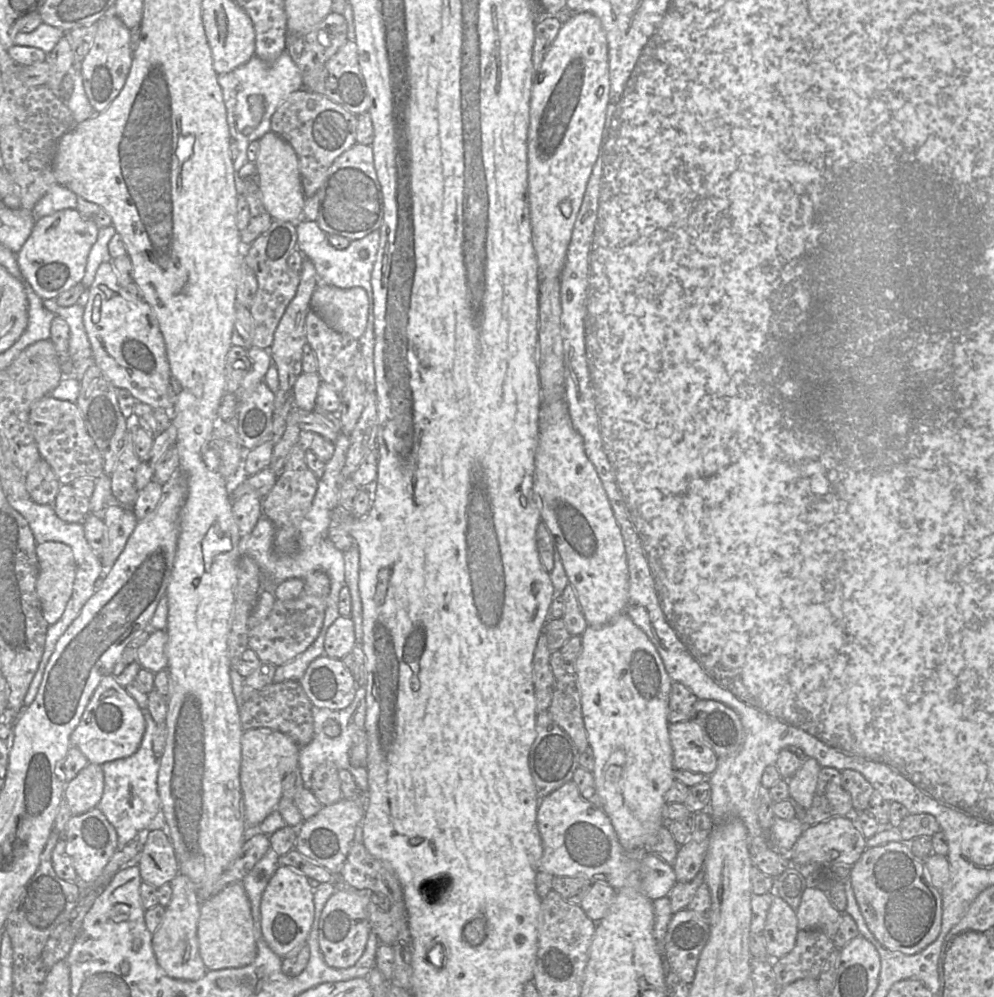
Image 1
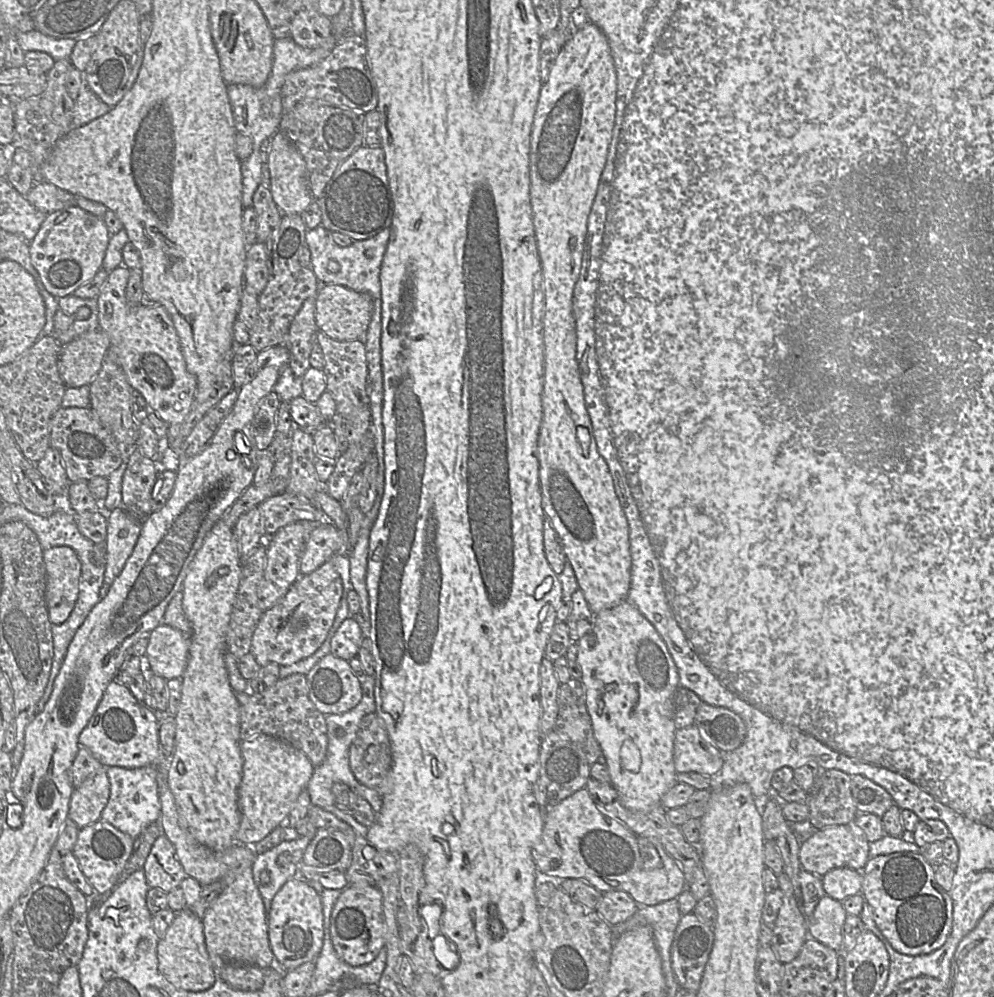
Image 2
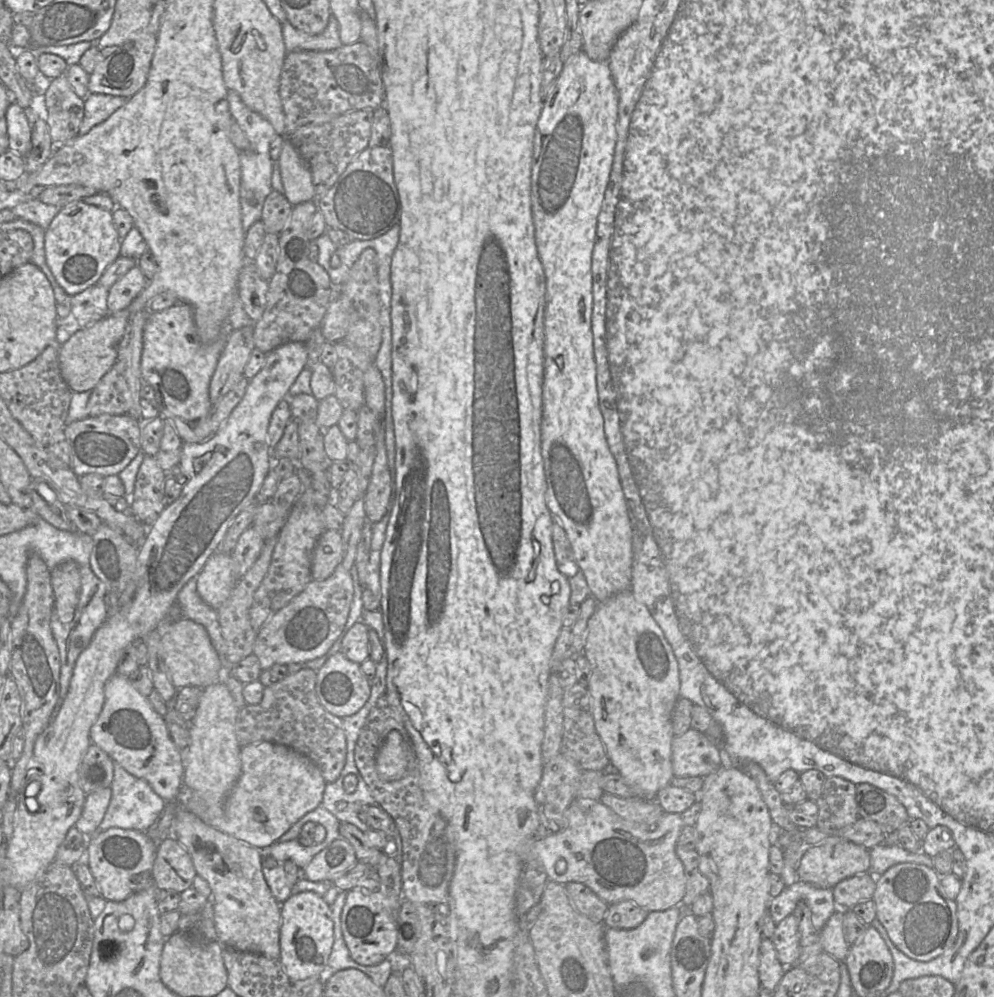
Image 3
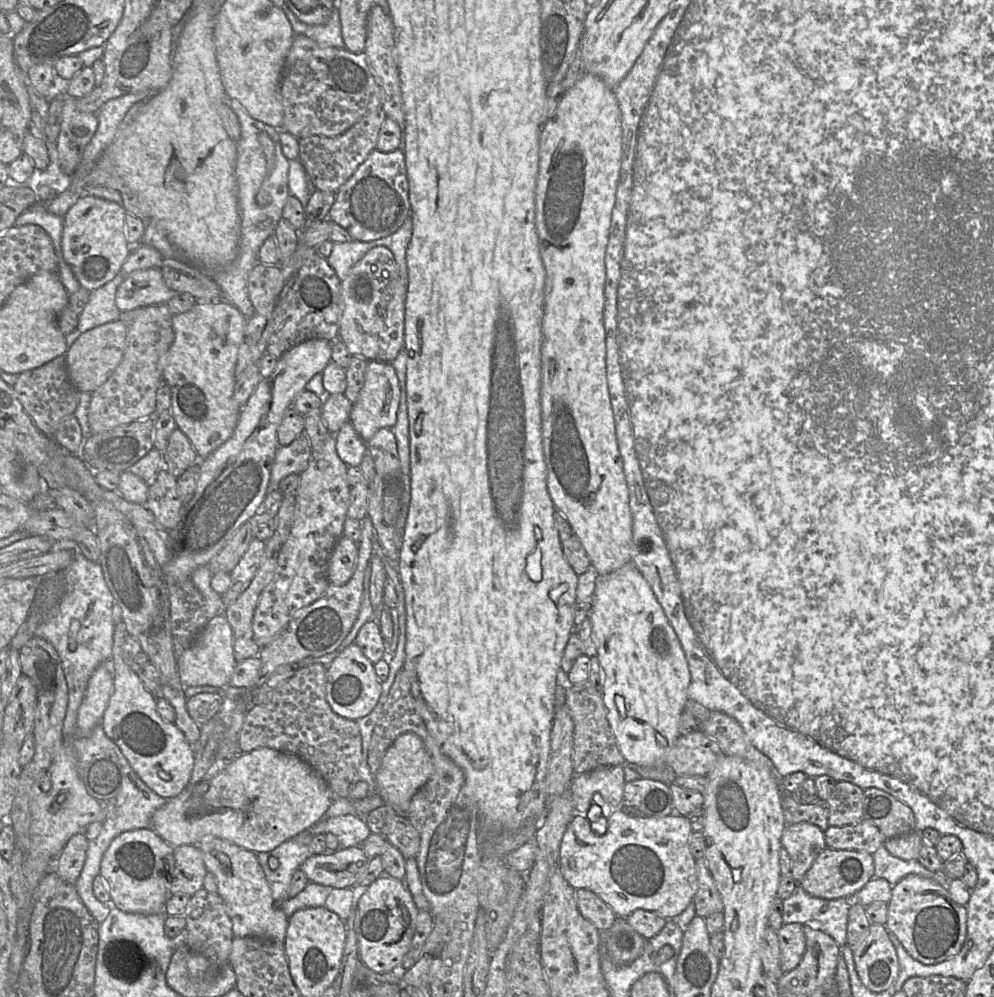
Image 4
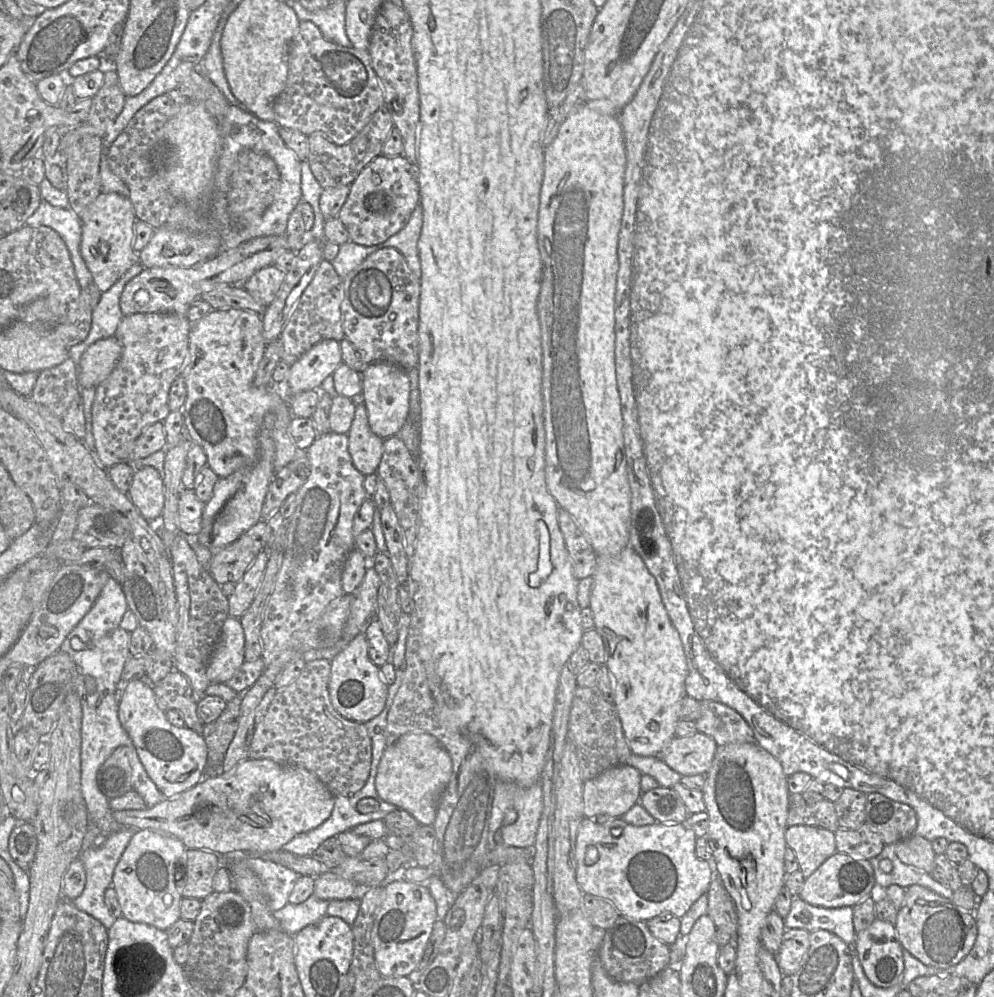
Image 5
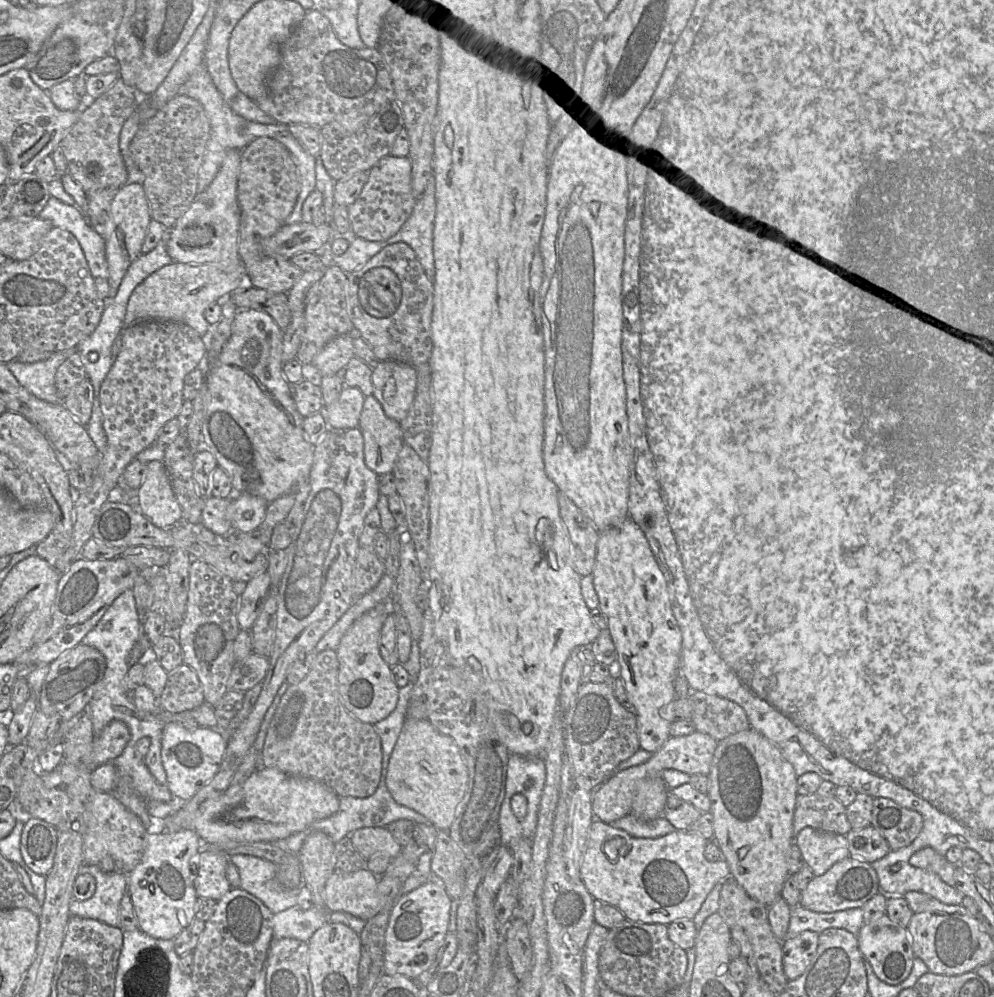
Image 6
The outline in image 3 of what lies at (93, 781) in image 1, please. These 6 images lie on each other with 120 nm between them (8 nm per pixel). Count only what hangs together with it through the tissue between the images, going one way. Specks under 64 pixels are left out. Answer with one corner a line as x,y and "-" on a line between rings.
103,788
86,795
80,818
75,826
88,838
94,836
101,824
111,799
111,788

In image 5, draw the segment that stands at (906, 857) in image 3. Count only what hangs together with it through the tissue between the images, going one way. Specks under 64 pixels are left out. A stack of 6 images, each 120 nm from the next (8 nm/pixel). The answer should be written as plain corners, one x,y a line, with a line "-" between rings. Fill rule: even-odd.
886,844
882,852
869,859
875,875
875,883
878,889
876,896
882,897
884,890
892,885
899,885
903,888
908,888
912,885
924,886
937,894
952,900
953,890
946,885
937,881
931,874
915,867
910,867
904,864
896,854
896,844
-
883,859
889,859
893,863
891,872
884,872
880,868
880,862

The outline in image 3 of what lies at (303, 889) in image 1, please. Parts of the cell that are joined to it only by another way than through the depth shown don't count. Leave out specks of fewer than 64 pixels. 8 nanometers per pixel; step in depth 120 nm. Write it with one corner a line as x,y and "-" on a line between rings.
315,892
291,895
281,904
280,961
291,981
320,977
325,971
334,943
330,905

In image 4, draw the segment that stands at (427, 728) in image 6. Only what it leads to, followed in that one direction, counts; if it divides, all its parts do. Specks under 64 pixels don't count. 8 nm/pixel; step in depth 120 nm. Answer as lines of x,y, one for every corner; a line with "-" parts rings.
413,732
400,734
383,755
376,774
376,793
387,805
406,812
412,797
429,780
433,770
431,757
422,739

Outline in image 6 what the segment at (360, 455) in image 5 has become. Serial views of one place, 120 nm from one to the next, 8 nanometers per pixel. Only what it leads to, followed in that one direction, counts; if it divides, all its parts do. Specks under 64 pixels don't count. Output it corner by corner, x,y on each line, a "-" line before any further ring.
371,395
364,398
357,428
363,436
367,468
377,476
391,474
403,446
399,423
388,418

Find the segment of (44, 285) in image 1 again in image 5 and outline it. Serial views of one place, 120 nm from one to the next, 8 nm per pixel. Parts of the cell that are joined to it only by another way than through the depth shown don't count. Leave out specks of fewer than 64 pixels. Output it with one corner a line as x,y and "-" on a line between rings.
102,192
83,212
81,255
93,276
93,282
106,291
137,261
134,249
137,216
129,197
116,192

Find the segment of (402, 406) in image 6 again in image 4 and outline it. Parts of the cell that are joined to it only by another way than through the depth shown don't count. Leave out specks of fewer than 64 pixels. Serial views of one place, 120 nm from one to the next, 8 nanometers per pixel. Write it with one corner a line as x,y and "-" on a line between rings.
369,361
365,369
364,384
349,417
349,422
364,442
369,441
378,430
391,429
395,425
400,397
401,388
391,363

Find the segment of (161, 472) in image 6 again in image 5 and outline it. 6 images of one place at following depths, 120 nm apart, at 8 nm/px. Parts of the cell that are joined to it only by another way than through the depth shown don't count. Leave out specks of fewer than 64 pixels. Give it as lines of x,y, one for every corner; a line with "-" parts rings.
152,466
136,470
128,496
148,522
160,517
165,502
163,477

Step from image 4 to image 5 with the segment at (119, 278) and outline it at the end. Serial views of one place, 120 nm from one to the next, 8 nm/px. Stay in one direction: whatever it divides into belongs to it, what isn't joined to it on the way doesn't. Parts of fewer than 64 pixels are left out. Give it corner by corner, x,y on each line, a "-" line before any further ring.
137,260
111,288
102,292
99,303
92,311
92,324
89,334
82,342
69,348
69,355
77,365
81,356
90,345
100,339
115,335
124,316
120,307
120,298
125,285
141,273
144,268

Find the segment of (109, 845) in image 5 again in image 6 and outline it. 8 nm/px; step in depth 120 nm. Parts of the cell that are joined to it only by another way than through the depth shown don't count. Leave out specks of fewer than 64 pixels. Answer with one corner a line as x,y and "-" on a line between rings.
82,864
79,874
90,874
96,883
94,895
84,901
71,900
70,915
90,918
121,928
119,905
127,893
127,879
123,873
104,872
98,865

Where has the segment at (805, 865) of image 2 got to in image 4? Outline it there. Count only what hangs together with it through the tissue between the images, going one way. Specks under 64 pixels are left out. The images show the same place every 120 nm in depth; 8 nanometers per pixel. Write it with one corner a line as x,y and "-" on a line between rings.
826,847
814,860
799,885
811,896
827,900
849,898
874,878
873,855
858,850
837,850

